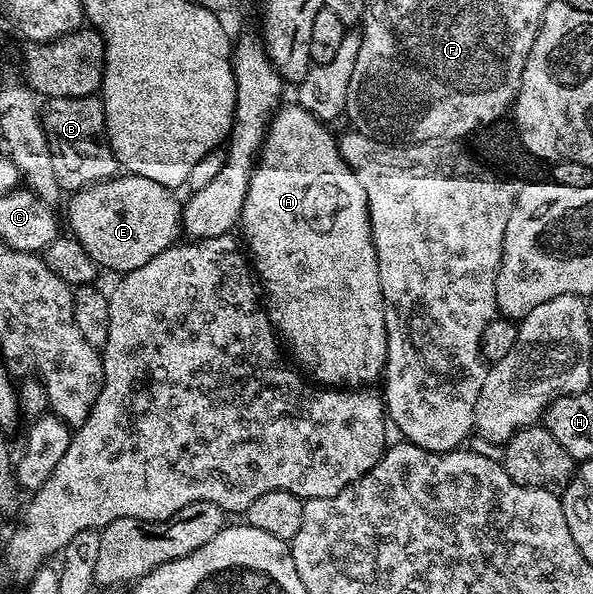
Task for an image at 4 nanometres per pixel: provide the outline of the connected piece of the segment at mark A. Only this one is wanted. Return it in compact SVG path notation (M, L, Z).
M280 105L267 123L263 149L251 173L239 226L249 254L251 249L253 270L265 294L267 289L266 309L273 315L282 341L291 345L296 360L304 366L302 369L327 388L367 388L380 381L387 364L381 276L365 188L361 188L361 180L345 164L330 128L301 105Z

